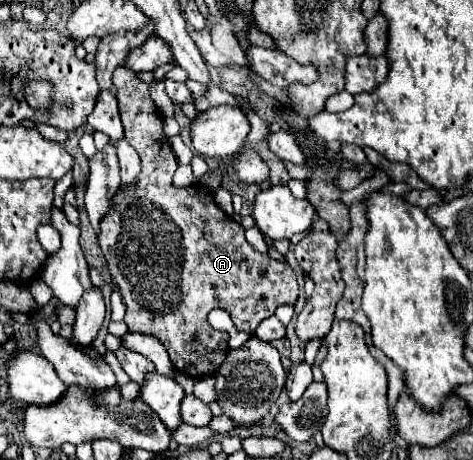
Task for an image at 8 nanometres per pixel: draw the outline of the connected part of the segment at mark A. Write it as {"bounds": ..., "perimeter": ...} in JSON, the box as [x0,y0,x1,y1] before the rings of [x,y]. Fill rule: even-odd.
{"bounds":[99,68,299,378],"perimeter":[[[117,68],[113,72],[113,84],[117,86],[124,138],[135,148],[141,161],[139,180],[131,184],[131,188],[119,188],[119,196],[115,204],[111,204],[111,212],[107,212],[99,224],[99,244],[107,260],[107,268],[127,306],[123,320],[129,332],[157,336],[169,352],[177,372],[191,378],[215,374],[227,358],[229,334],[211,328],[207,314],[213,308],[223,308],[229,312],[237,330],[255,334],[261,320],[273,316],[277,306],[297,302],[299,284],[295,280],[295,272],[287,262],[279,262],[269,254],[257,252],[245,240],[245,230],[221,208],[217,208],[211,190],[199,184],[187,188],[173,186],[171,178],[177,168],[177,158],[169,138],[163,132],[163,118],[149,96],[149,84],[141,82],[129,68]]]}

